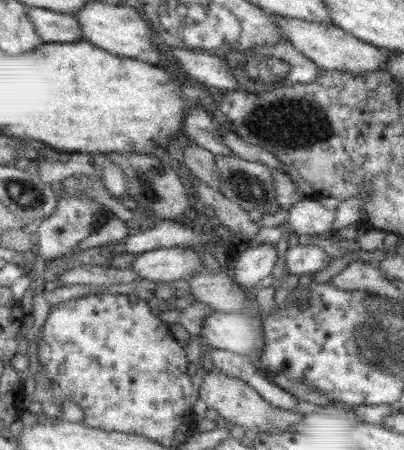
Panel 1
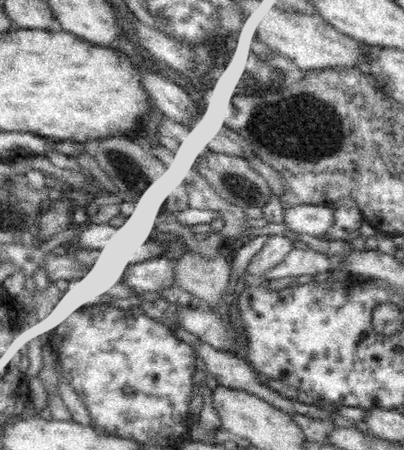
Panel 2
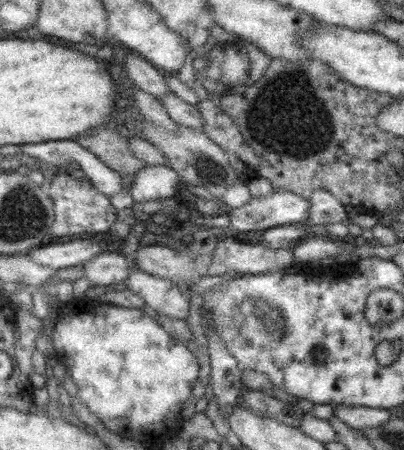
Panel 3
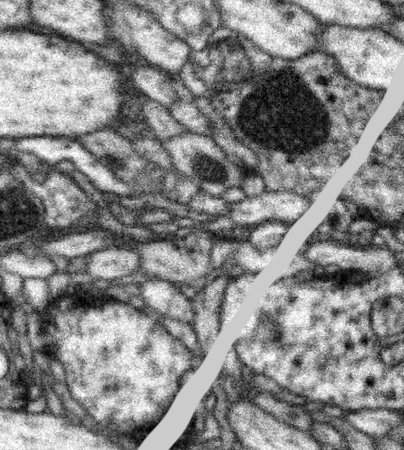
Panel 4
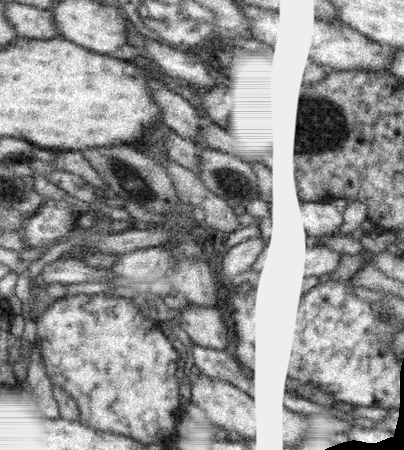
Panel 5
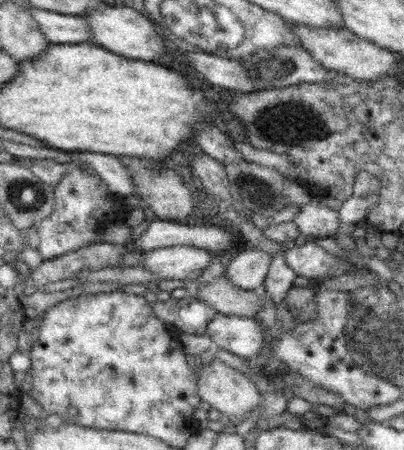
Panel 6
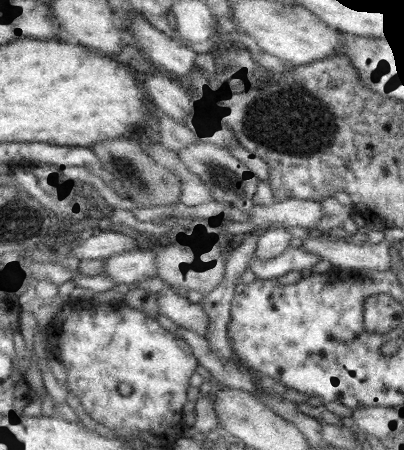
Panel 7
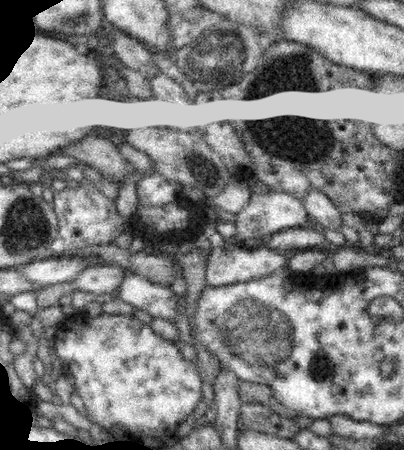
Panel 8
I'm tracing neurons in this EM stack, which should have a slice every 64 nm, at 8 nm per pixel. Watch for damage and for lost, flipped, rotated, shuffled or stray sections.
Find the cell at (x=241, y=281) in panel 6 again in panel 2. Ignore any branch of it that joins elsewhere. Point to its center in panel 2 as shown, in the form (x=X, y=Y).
(x=277, y=249)

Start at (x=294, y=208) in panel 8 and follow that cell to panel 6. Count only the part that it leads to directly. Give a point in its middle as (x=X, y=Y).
(x=313, y=219)

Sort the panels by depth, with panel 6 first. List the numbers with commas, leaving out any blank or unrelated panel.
6, 1, 5, 2, 7, 4, 3, 8

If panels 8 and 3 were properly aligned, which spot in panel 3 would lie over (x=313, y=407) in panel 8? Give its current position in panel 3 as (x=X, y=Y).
(x=311, y=393)

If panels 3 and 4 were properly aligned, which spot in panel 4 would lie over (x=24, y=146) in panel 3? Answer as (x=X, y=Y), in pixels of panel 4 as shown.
(x=16, y=140)

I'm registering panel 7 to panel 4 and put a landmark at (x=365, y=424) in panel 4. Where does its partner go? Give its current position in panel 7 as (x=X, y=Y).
(x=361, y=421)

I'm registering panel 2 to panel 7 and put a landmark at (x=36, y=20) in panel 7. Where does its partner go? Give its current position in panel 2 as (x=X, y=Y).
(x=22, y=9)

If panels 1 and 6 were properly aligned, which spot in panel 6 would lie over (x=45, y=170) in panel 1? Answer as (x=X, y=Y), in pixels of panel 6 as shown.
(x=45, y=170)

